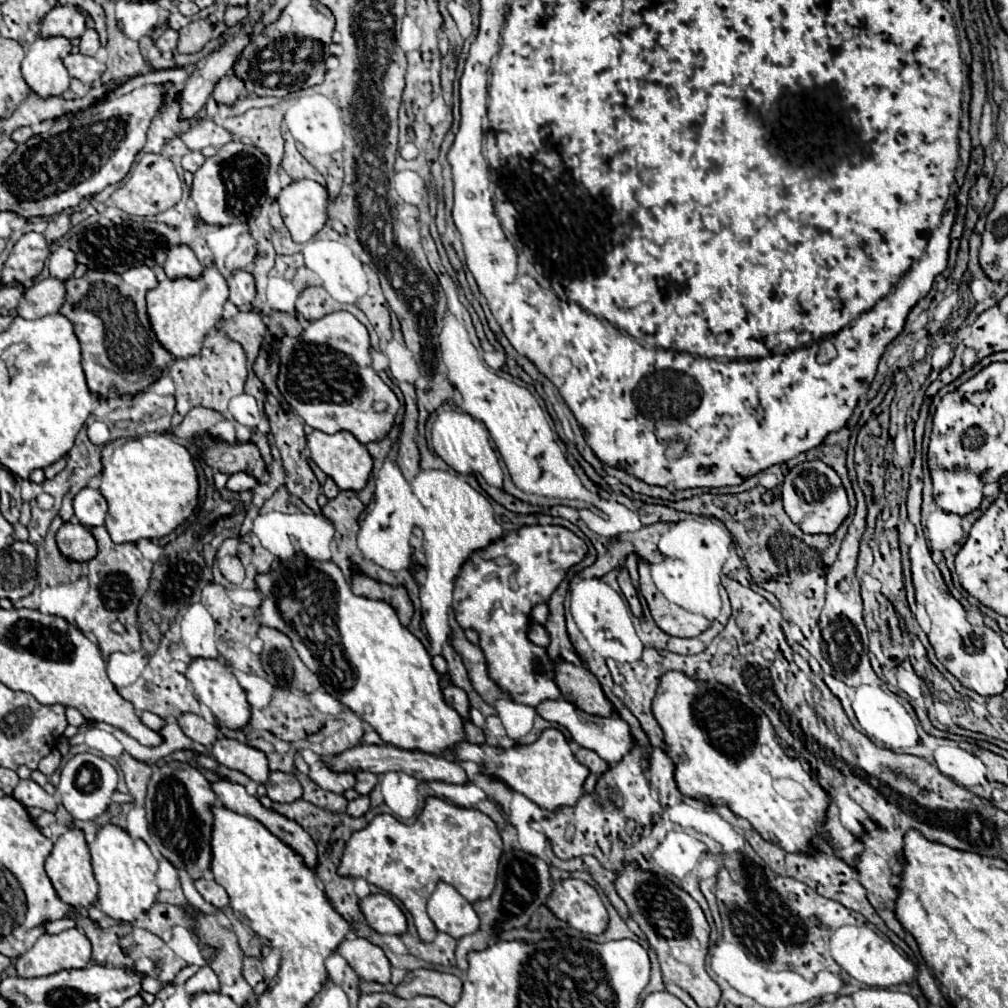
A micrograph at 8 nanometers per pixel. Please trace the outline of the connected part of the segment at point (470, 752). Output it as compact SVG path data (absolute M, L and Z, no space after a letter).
M546 729L534 743L530 745L514 745L510 749L492 747L492 745L472 745L468 741L458 743L454 749L456 761L474 761L484 765L490 775L502 779L510 789L526 795L538 807L556 811L564 805L574 805L584 795L584 779L588 777L588 769L580 765L570 751L568 741L558 729Z

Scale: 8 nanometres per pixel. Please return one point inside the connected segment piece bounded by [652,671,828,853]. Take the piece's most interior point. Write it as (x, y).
(728, 754)

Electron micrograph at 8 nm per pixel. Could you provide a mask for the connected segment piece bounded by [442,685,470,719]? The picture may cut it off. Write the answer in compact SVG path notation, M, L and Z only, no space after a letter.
M456 685L444 687L442 693L444 693L446 703L448 703L454 711L458 711L458 715L460 715L462 719L468 719L468 709L470 709L470 705L468 705L466 693L464 693L460 687L456 687Z

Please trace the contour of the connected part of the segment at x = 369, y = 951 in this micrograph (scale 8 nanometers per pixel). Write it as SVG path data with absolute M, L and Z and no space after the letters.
M344 939L336 953L340 953L350 963L360 979L382 985L390 983L390 963L378 945L366 939Z

